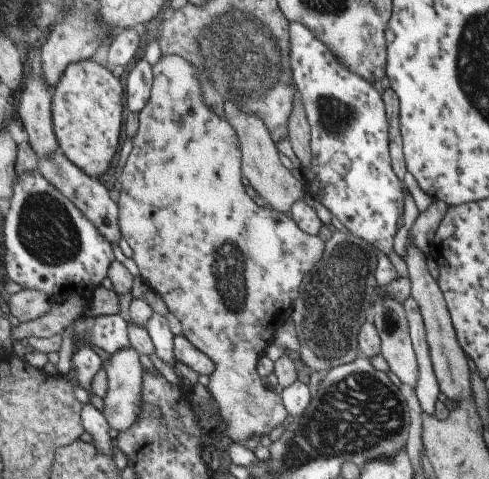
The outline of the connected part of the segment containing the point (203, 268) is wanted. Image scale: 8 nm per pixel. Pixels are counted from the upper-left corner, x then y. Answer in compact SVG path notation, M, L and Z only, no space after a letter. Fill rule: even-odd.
M161 55L157 62L151 66L152 82L149 100L137 114L138 126L132 137L132 149L127 155L125 164L121 169L121 175L117 179L119 189L117 190L117 225L121 237L125 239L132 251L132 260L139 270L142 281L152 291L158 293L165 303L169 314L173 315L181 325L181 334L195 349L199 349L205 357L211 359L213 371L207 377L206 388L209 391L221 422L225 425L225 433L233 443L244 444L250 437L261 435L273 436L278 433L287 423L288 415L283 407L279 394L269 390L263 385L261 377L257 375L255 365L260 356L264 355L266 346L274 339L274 332L291 317L293 301L298 294L298 287L305 273L321 259L324 251L324 243L318 236L310 236L303 233L297 224L285 214L275 211L273 208L265 207L263 204L257 206L253 199L243 189L246 184L240 171L239 143L235 137L235 131L229 127L224 117L217 117L203 105L203 95L199 89L199 79L195 73L193 63L179 55Z

